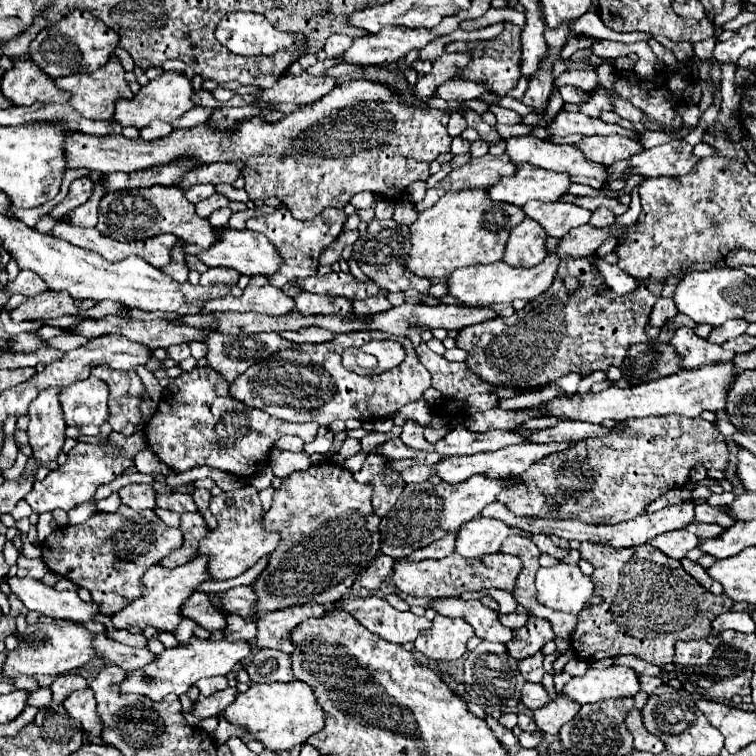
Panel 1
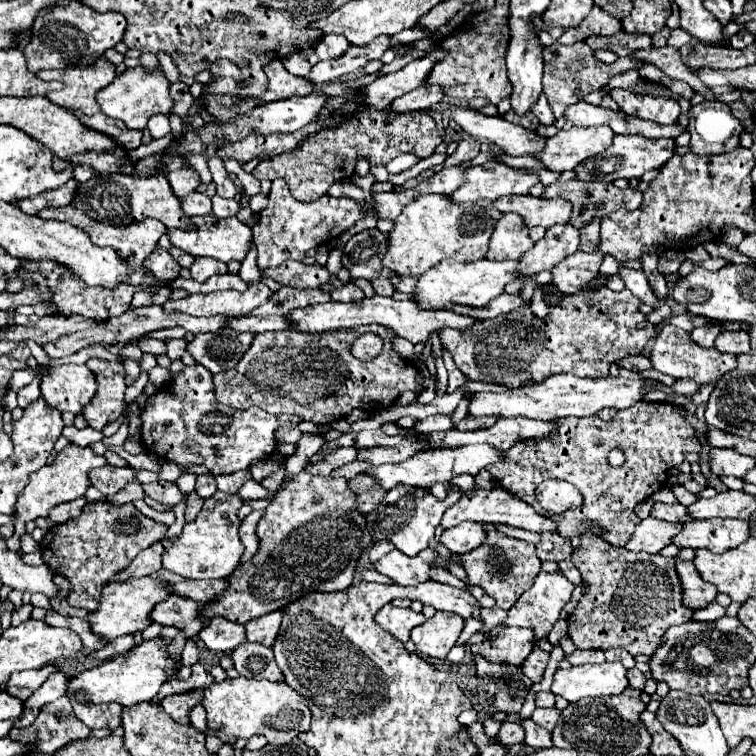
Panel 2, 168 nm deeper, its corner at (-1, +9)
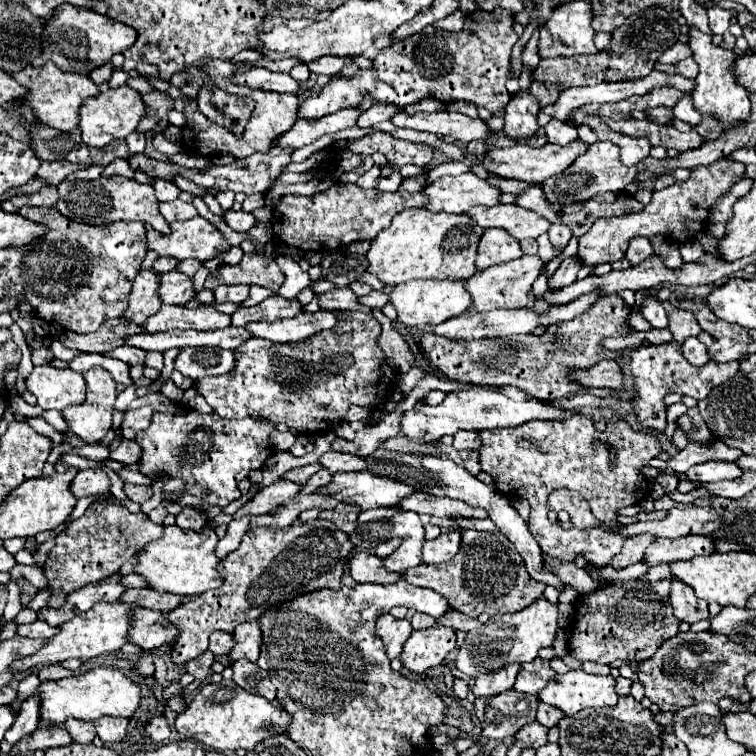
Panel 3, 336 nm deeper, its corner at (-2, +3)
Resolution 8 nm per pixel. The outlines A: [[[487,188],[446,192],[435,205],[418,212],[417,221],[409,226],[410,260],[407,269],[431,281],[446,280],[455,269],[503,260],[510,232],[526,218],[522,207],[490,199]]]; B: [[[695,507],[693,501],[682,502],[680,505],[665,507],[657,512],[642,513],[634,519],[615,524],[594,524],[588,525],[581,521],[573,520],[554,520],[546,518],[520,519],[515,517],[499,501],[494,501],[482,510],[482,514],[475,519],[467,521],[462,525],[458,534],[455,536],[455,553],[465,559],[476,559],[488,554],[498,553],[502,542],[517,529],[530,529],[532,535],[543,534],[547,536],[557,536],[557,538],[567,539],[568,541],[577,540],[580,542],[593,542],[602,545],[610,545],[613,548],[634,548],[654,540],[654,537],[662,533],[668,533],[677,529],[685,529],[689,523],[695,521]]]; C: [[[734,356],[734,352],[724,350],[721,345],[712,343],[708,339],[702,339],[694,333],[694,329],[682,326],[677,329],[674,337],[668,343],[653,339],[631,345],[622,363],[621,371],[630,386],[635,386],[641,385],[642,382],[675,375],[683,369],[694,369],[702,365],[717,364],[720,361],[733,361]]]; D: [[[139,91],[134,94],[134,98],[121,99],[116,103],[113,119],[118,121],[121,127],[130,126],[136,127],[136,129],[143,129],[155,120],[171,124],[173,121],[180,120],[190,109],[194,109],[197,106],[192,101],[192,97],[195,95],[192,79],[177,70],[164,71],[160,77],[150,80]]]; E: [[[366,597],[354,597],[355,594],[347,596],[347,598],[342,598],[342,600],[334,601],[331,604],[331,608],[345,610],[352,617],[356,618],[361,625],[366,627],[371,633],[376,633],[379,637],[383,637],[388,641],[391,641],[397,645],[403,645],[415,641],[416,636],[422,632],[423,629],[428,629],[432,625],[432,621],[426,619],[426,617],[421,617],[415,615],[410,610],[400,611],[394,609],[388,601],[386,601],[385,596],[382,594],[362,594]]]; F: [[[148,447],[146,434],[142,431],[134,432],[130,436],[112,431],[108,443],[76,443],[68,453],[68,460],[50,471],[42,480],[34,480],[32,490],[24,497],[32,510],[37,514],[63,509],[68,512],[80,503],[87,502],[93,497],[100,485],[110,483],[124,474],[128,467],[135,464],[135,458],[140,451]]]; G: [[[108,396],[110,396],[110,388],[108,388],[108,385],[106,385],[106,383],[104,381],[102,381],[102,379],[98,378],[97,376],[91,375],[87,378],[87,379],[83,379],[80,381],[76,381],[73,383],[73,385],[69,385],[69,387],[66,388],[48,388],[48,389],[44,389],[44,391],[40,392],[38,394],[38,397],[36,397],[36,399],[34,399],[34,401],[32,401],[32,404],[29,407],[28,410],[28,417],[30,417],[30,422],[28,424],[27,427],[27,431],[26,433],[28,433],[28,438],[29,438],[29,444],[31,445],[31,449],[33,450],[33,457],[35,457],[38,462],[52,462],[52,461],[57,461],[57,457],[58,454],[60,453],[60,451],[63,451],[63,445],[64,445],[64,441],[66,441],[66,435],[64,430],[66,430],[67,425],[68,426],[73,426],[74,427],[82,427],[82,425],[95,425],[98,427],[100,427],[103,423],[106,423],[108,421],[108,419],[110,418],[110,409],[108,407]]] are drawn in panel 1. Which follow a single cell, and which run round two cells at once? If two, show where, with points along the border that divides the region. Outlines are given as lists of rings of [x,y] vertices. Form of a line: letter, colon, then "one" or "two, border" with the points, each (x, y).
A: one
B: two, border (481, 516), (494, 516), (499, 520), (505, 521), (515, 529)
C: two, border (670, 342), (674, 351), (681, 358), (683, 368)
D: one
E: one
F: one
G: two, border (62, 388), (58, 394), (58, 400), (61, 405), (63, 421), (66, 425)

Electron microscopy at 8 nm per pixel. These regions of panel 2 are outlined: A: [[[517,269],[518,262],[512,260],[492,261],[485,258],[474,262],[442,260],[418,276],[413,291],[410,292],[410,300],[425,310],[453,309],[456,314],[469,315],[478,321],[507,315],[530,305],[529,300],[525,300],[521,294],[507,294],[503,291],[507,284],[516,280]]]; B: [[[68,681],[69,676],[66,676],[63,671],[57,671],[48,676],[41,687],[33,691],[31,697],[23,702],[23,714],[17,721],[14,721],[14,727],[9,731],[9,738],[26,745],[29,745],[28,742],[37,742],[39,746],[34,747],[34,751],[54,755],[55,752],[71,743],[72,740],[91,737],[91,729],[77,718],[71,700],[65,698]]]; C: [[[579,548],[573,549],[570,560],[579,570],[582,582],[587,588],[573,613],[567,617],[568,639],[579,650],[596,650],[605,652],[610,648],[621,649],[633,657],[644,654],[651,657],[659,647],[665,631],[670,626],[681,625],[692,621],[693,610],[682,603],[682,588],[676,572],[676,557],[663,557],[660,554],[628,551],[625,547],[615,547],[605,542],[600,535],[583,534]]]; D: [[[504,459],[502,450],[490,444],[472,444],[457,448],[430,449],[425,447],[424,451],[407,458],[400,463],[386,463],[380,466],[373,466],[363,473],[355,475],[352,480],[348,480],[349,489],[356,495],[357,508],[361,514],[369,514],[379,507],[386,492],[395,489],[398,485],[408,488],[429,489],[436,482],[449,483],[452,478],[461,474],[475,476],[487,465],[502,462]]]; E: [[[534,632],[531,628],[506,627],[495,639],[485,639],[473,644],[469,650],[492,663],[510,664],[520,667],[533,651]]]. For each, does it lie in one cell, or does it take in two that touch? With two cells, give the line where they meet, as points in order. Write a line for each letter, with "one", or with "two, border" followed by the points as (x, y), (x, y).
A: two, border (503, 293), (496, 295), (481, 307), (454, 304), (452, 308)
B: two, border (64, 698), (60, 697), (48, 702), (30, 724), (24, 727), (14, 727)
C: one
D: two, border (362, 473), (372, 477), (386, 491)
E: one

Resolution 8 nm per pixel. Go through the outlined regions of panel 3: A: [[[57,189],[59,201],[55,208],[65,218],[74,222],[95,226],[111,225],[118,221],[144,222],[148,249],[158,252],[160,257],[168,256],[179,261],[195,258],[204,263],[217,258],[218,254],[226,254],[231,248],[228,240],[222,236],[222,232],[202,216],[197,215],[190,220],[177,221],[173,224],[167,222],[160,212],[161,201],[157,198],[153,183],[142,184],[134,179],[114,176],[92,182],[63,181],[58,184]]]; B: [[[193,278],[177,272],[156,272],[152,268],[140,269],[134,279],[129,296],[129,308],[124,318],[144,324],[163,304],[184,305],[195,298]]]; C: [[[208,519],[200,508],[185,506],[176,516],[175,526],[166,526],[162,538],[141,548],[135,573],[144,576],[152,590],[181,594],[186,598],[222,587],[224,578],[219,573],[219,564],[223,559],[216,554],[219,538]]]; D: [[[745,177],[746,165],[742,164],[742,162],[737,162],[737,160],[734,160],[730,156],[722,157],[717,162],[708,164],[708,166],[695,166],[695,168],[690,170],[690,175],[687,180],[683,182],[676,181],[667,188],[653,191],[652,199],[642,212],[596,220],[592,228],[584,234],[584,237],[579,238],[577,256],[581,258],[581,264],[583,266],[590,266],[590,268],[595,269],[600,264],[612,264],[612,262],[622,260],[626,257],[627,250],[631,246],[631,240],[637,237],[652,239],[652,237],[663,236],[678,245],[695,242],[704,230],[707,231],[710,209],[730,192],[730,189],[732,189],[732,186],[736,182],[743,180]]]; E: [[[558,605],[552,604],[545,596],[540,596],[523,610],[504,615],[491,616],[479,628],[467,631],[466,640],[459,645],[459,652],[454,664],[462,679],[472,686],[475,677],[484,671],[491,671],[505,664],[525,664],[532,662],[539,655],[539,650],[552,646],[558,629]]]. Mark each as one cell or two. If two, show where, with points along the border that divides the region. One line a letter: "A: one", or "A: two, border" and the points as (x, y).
A: two, border (170, 224), (170, 230), (166, 234), (161, 233), (148, 224), (145, 225)
B: two, border (161, 273), (158, 295), (163, 303)
C: two, border (207, 523), (197, 530), (182, 528), (176, 525)
D: one
E: one

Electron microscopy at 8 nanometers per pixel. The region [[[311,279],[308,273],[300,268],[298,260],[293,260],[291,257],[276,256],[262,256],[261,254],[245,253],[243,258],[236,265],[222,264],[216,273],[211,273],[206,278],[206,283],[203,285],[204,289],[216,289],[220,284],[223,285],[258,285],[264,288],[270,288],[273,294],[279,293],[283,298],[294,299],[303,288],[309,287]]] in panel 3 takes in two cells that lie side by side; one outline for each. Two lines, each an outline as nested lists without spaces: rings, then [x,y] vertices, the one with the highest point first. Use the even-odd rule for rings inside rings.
[[[245,253],[236,265],[222,264],[216,273],[206,278],[204,289],[216,289],[223,285],[258,285],[270,288],[273,294],[279,293],[283,286],[285,275],[274,262],[272,256]]]
[[[280,254],[274,258],[274,262],[276,262],[280,270],[283,270],[285,275],[284,284],[281,286],[279,296],[294,299],[303,288],[309,287],[311,279],[308,273],[300,268],[298,260],[293,260],[291,257]]]

